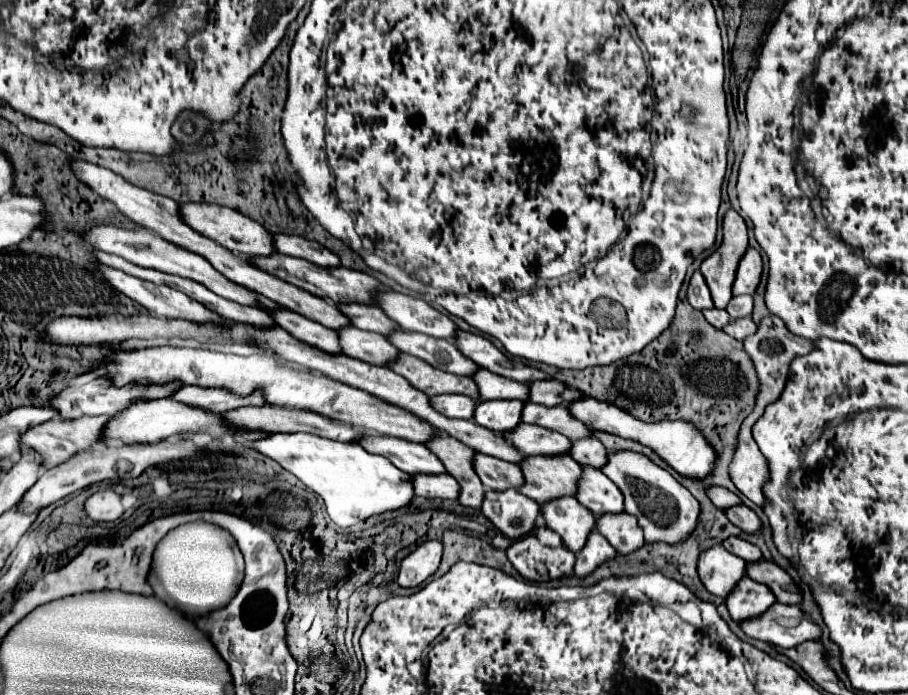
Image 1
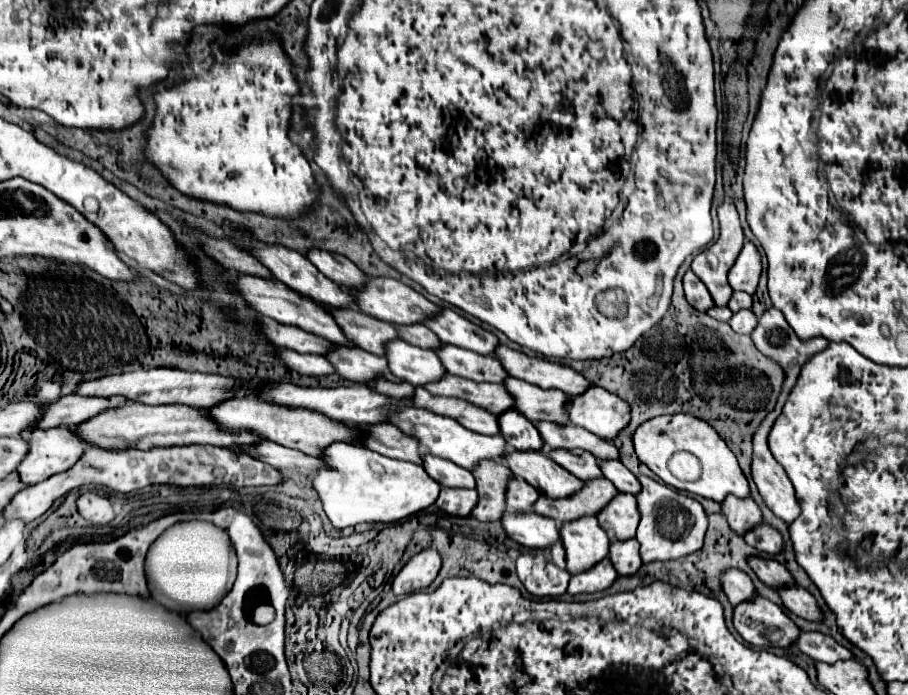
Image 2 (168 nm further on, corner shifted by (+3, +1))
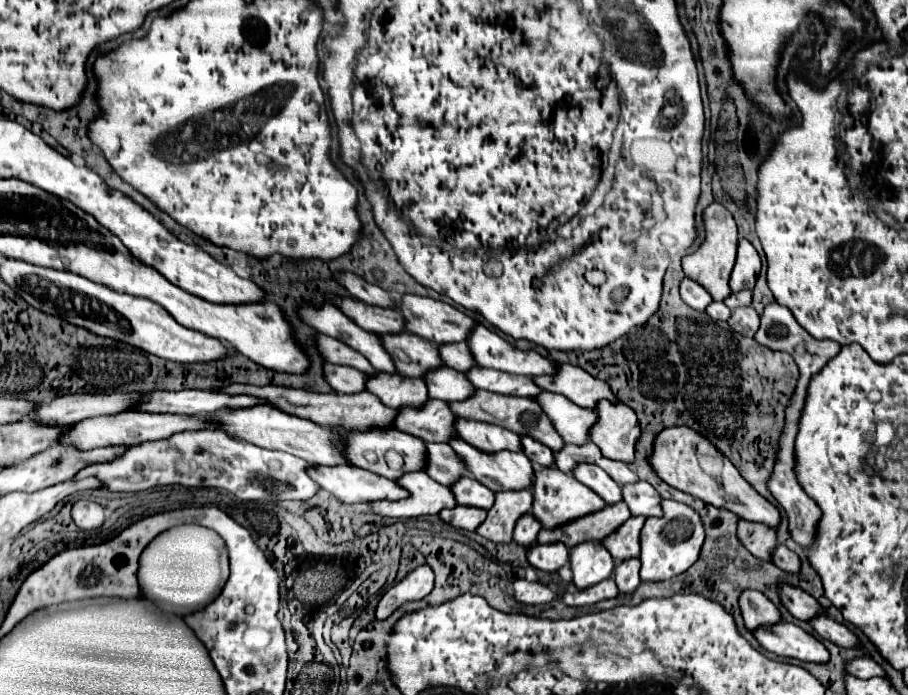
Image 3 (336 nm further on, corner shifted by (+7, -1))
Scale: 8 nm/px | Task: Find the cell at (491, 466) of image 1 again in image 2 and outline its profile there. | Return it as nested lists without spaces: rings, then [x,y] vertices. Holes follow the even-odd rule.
[[[515,478],[515,482],[511,482],[511,490],[507,490],[507,508],[511,512],[529,512],[533,510],[537,498],[539,494],[533,486],[527,486],[521,478]]]

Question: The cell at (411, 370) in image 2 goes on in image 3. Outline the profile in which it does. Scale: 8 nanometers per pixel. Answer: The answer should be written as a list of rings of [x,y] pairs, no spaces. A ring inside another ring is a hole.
[[[449,366],[439,368],[439,372],[431,372],[431,376],[423,376],[427,380],[429,398],[439,400],[465,400],[475,392],[475,386],[465,378],[463,372],[455,372]]]

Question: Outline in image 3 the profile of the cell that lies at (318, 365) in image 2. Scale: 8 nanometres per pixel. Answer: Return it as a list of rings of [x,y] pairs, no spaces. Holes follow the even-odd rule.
[[[323,364],[323,378],[325,382],[339,394],[355,394],[365,390],[367,376],[355,368],[337,366],[337,364]]]

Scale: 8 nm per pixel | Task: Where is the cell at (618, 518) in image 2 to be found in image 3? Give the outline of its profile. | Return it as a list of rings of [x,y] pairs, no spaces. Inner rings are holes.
[[[631,516],[627,524],[621,524],[619,530],[611,532],[611,536],[603,540],[603,546],[611,552],[611,556],[617,562],[639,556],[639,532],[643,528],[643,522],[645,522],[643,516]]]

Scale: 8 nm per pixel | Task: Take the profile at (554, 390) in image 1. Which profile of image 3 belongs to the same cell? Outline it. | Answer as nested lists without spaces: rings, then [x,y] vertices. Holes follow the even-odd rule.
[[[601,400],[595,406],[599,424],[591,428],[591,440],[599,446],[605,458],[633,462],[635,440],[639,438],[639,424],[635,412],[623,402],[611,404]]]

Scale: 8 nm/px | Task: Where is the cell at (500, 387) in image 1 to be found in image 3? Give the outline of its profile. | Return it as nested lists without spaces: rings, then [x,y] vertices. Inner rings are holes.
[[[553,392],[535,396],[535,402],[543,408],[543,412],[547,412],[547,418],[555,424],[555,430],[559,432],[559,436],[563,436],[565,444],[583,444],[589,438],[587,430],[597,420],[597,414],[593,410],[579,408],[565,396]]]

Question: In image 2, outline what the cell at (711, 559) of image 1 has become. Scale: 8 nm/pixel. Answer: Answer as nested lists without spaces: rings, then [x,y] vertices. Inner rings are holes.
[[[727,570],[727,574],[723,574],[723,590],[733,606],[753,602],[757,596],[751,578],[741,570]]]

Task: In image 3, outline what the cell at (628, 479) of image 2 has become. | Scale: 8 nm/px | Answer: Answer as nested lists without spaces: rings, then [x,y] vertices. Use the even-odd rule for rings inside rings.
[[[635,482],[635,484],[625,484],[623,486],[623,500],[629,506],[631,514],[641,514],[641,516],[661,516],[661,506],[659,500],[661,496],[655,492],[655,488],[647,482]]]

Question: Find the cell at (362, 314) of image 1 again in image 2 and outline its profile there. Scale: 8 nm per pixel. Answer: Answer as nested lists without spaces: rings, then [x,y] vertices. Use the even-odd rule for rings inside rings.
[[[415,324],[415,326],[399,326],[399,336],[401,340],[425,348],[425,350],[439,350],[443,346],[443,342],[439,340],[439,336],[435,332],[431,332],[427,326],[423,324]]]

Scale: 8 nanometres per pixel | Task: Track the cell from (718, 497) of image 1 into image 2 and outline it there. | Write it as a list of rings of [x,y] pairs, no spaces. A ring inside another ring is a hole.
[[[727,498],[727,502],[723,502],[723,514],[739,536],[745,536],[749,530],[763,524],[763,514],[751,498]]]

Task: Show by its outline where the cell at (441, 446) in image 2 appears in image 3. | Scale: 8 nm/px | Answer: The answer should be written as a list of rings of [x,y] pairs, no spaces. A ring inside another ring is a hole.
[[[461,436],[447,442],[467,464],[467,472],[491,490],[521,490],[533,484],[533,464],[523,452],[479,452]]]

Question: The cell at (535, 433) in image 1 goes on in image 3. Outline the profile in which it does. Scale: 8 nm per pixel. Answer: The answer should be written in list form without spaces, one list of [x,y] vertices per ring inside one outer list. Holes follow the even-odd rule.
[[[577,464],[573,476],[585,486],[589,486],[593,492],[597,492],[607,504],[623,500],[619,484],[615,484],[615,480],[611,480],[611,476],[607,476],[607,472],[603,472],[595,464]]]

